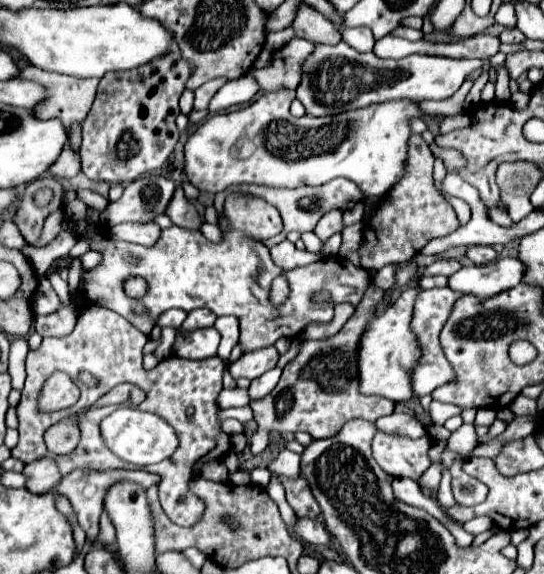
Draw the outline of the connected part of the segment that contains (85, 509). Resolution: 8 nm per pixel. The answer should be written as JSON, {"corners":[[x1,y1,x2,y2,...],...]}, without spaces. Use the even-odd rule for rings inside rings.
{"corners":[[72,470,70,474,66,474,58,482,58,492,64,494,72,502,74,512,78,514,78,522,86,530,86,536,92,542,98,536,98,518,100,518,100,512,102,512,102,498,104,498,108,486,112,486,118,480,132,480,132,482,138,482,138,484,142,482,146,488,150,488,154,482,160,482,160,476,150,474,150,472,130,472,130,470,104,470,104,472,98,472,98,470]]}

